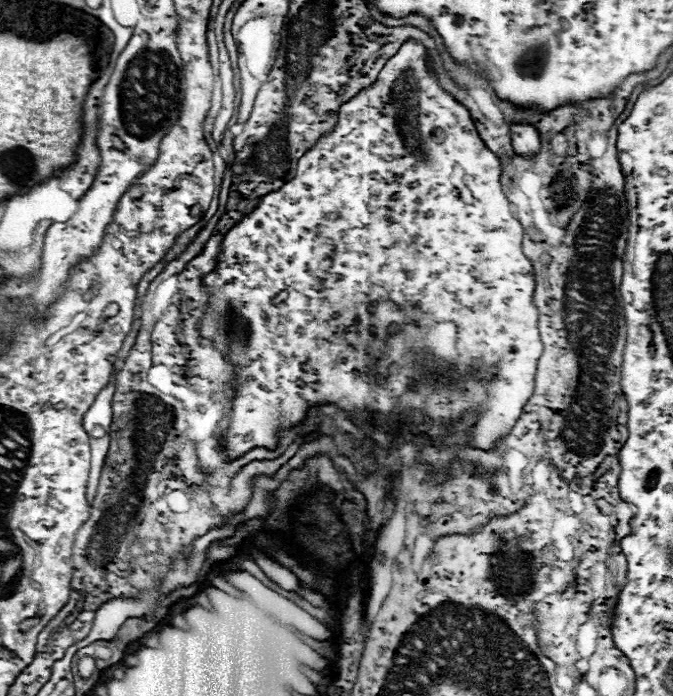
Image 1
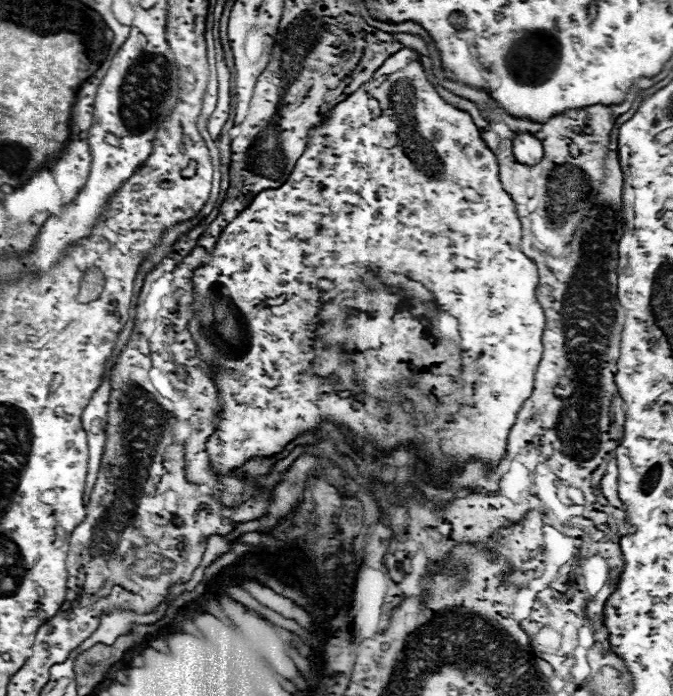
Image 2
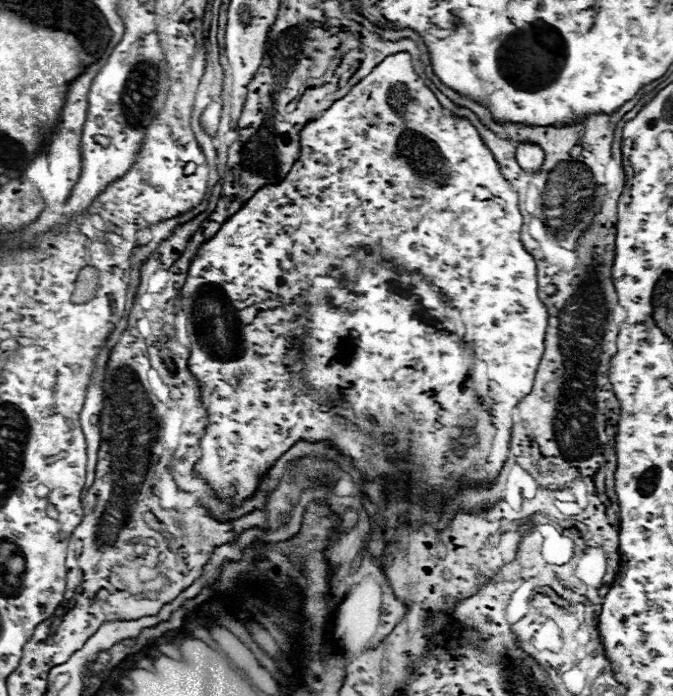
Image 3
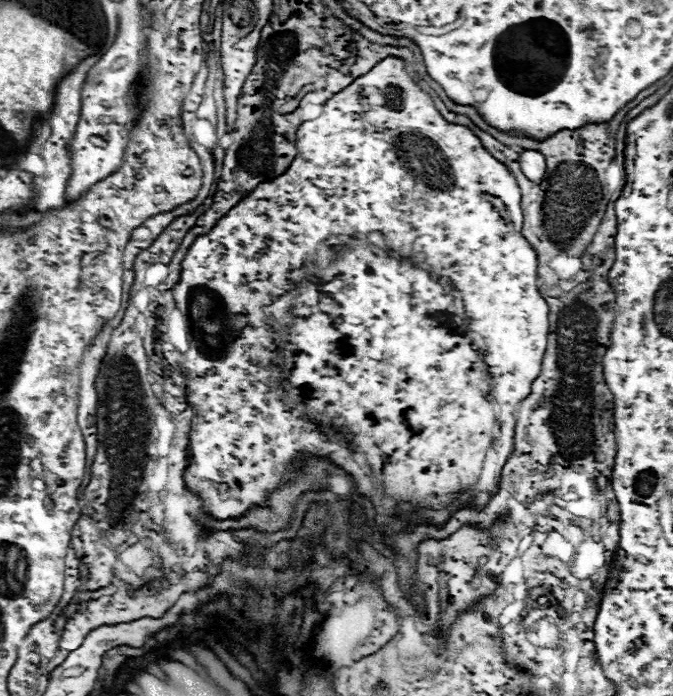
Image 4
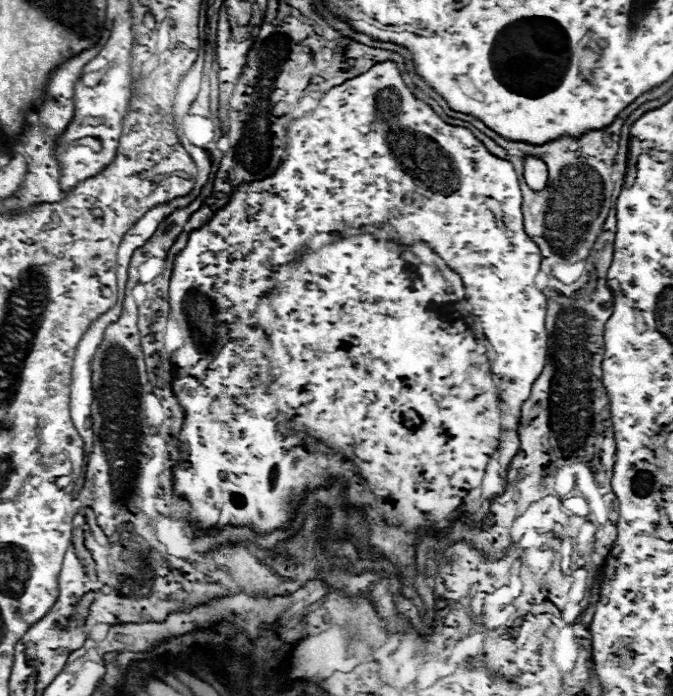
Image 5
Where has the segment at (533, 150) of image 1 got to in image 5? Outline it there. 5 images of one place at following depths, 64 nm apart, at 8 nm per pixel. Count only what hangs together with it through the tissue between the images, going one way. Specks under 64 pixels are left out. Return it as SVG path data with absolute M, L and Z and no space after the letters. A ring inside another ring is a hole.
M524 156L524 178L532 190L544 190L548 182L548 168L538 156Z

